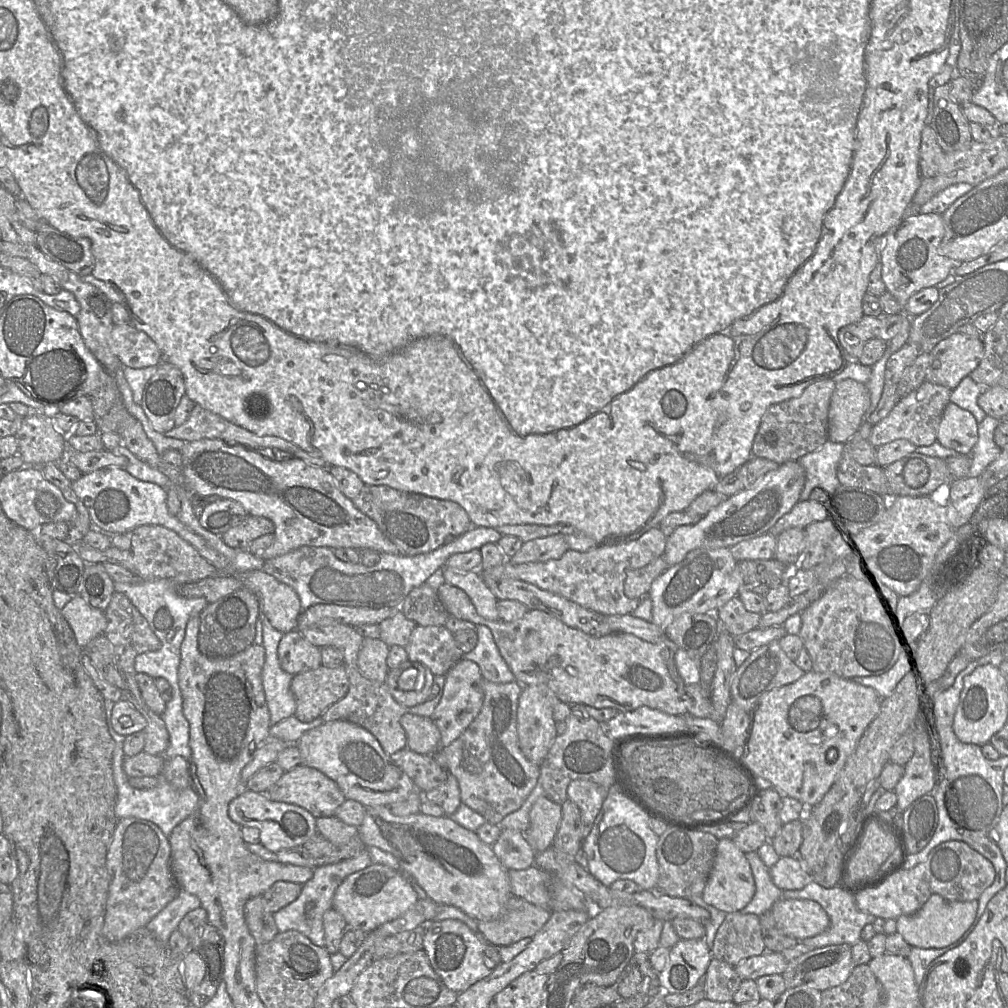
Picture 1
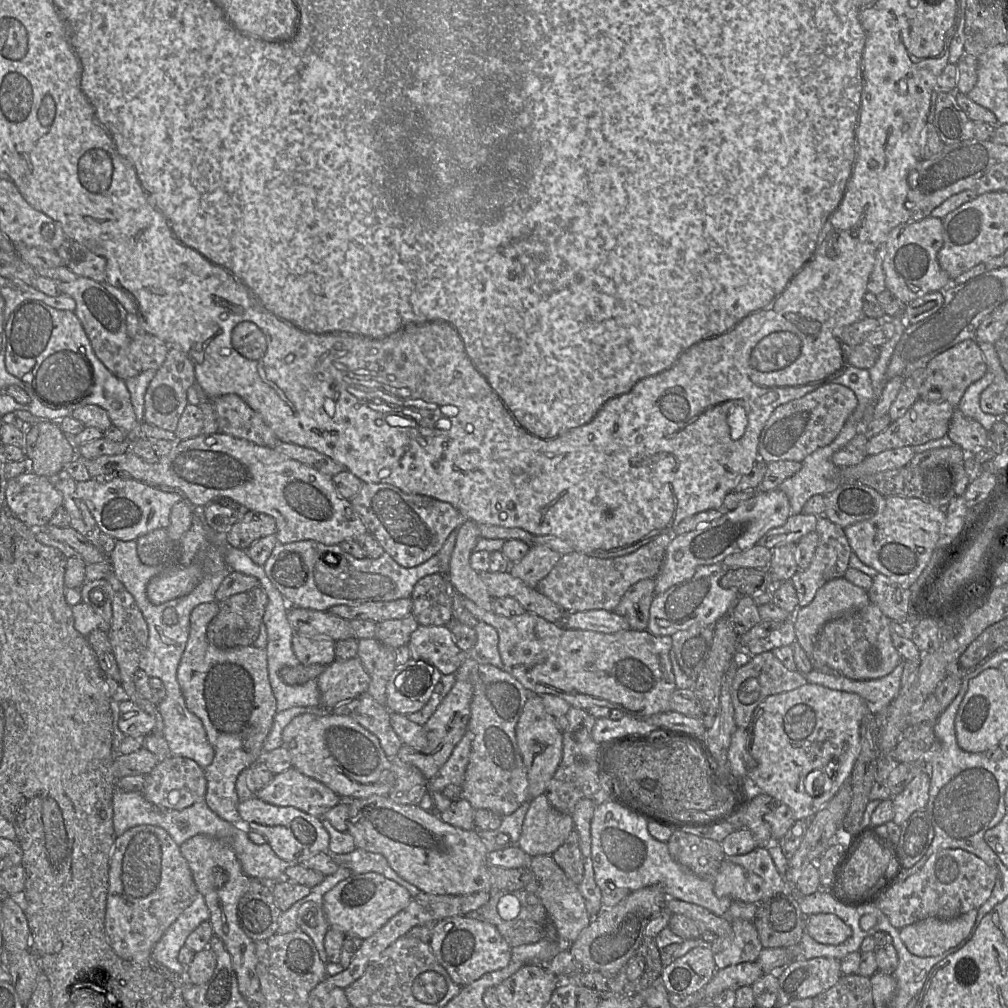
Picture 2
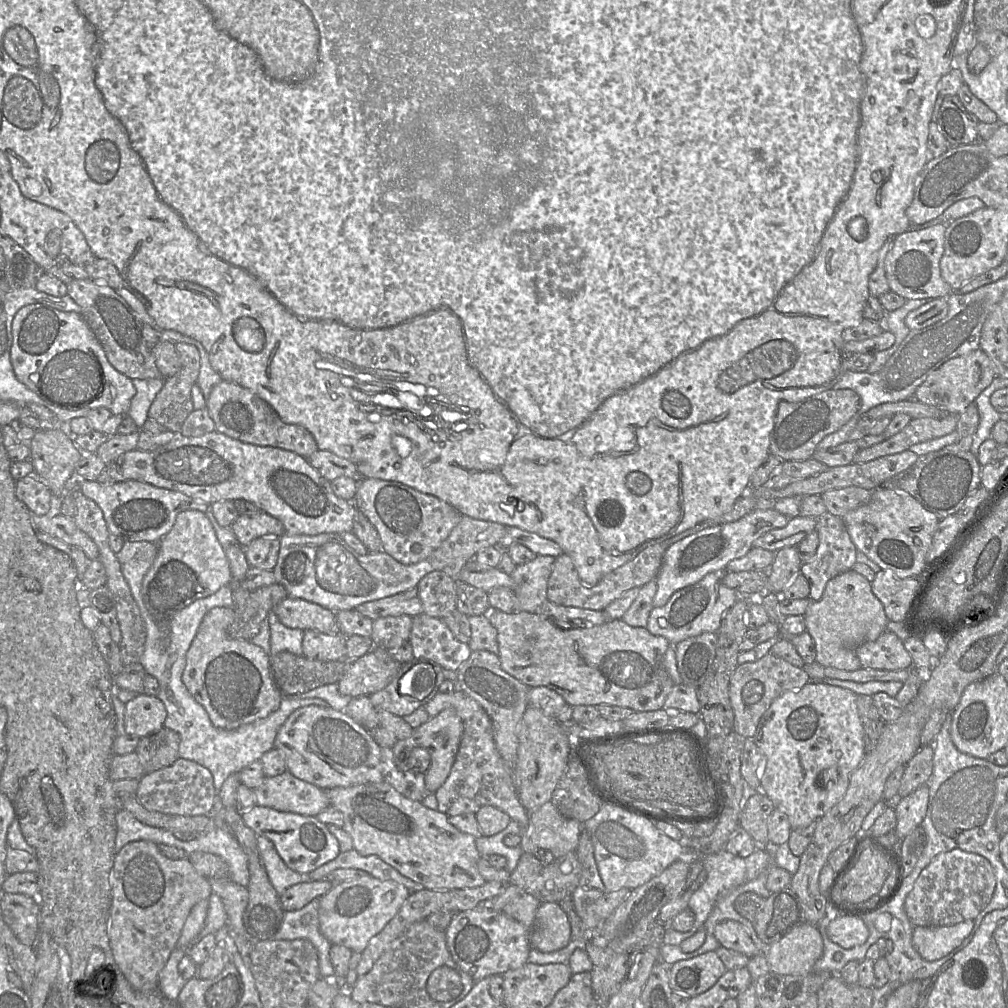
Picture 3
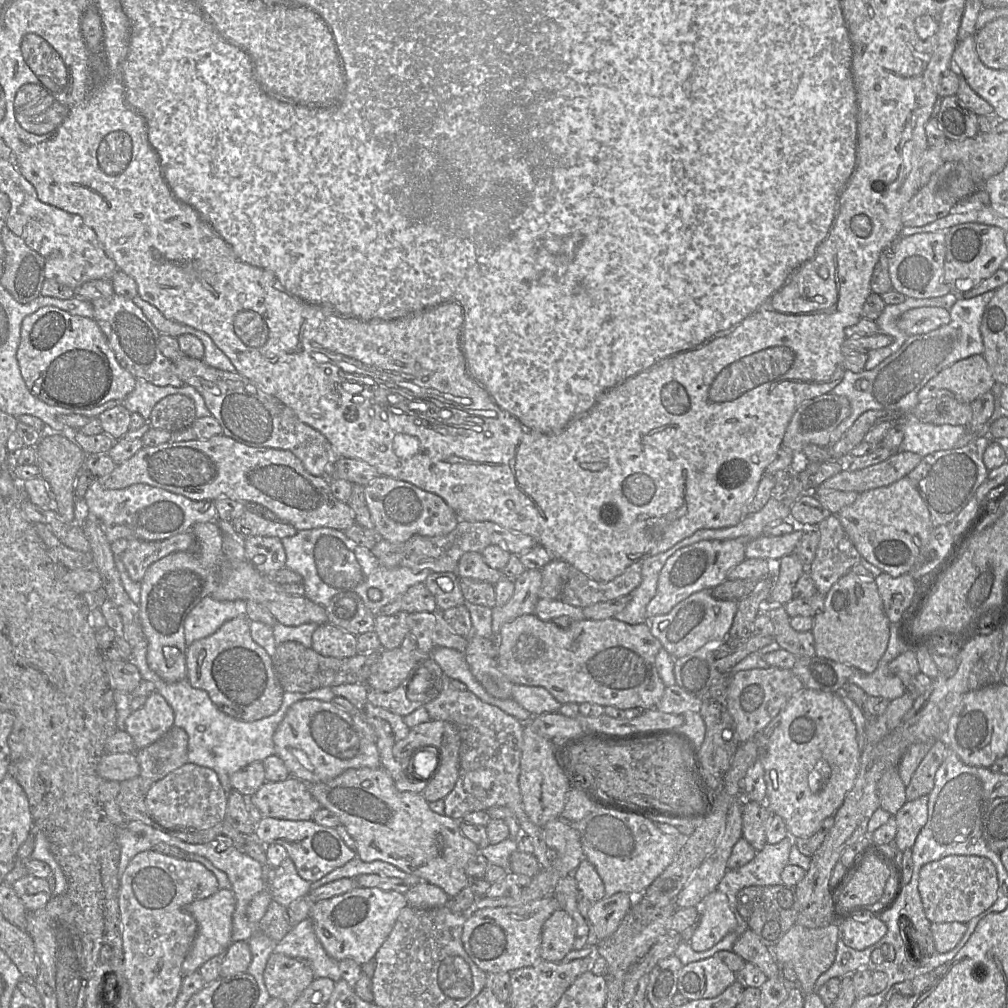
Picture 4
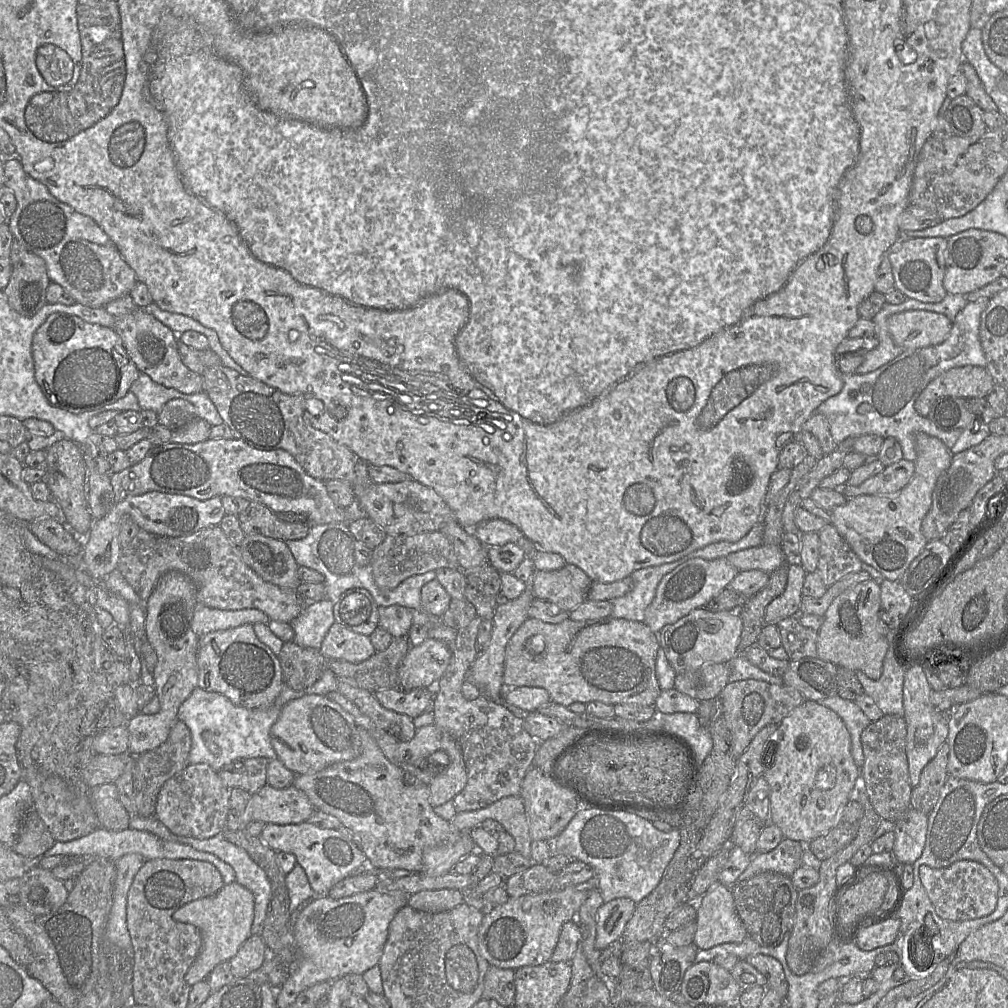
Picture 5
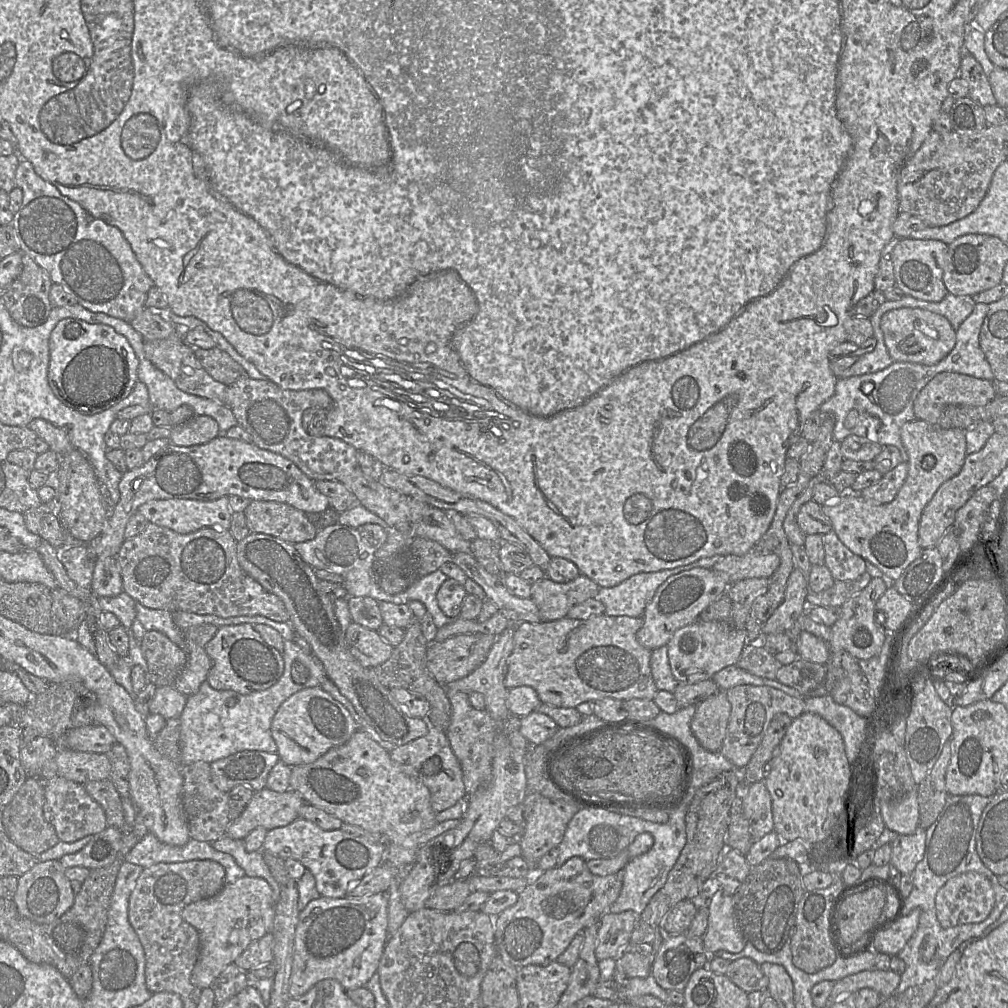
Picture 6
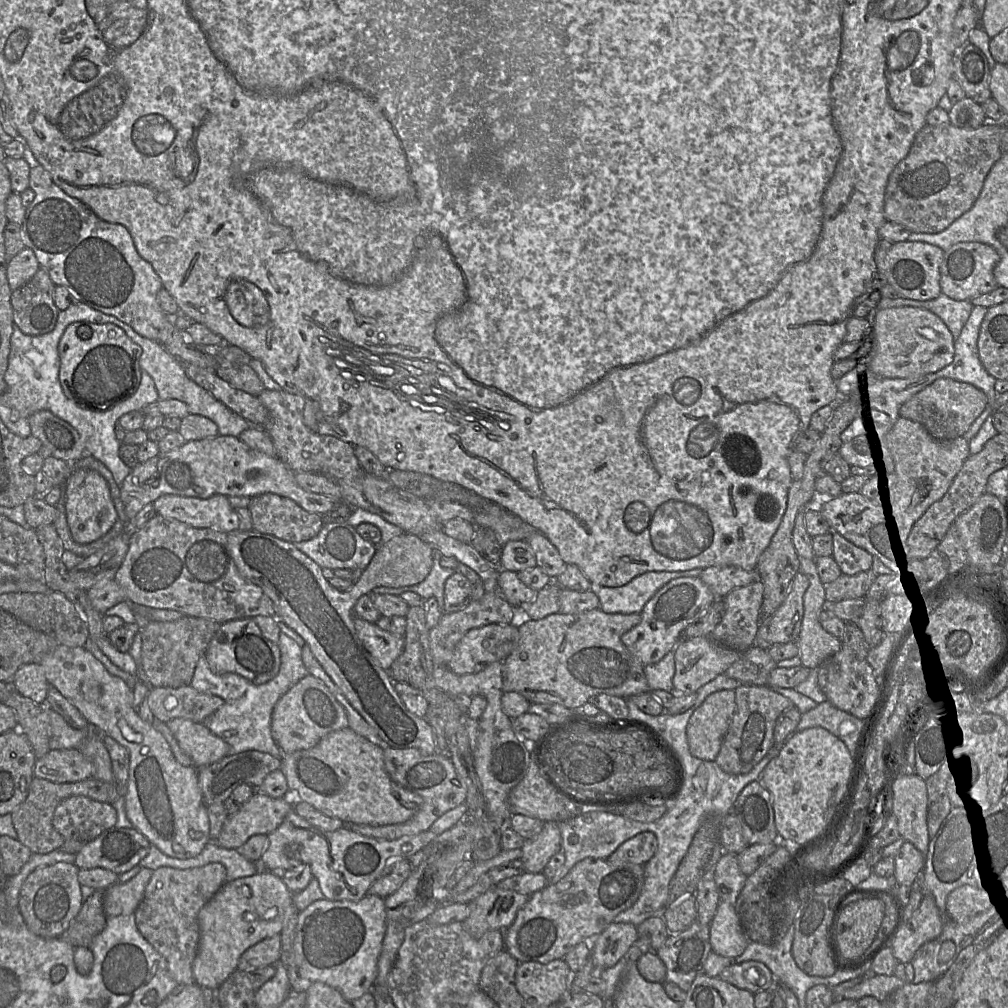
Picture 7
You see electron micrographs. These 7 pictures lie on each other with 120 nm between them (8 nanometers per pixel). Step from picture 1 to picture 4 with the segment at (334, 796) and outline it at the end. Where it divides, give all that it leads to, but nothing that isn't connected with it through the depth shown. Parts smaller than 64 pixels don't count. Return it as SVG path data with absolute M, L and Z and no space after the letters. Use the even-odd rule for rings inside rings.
M292 776L281 782L265 781L249 799L262 817L283 820L311 820L321 808L309 785Z

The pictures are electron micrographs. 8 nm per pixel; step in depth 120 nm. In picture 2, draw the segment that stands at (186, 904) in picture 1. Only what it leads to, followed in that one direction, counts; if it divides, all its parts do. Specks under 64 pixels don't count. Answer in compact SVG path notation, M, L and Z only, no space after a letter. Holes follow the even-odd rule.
M198 893L195 900L166 930L155 944L151 957L178 975L185 976L185 966L178 960L180 949L185 945L187 937L203 921L209 920L209 910L204 897Z

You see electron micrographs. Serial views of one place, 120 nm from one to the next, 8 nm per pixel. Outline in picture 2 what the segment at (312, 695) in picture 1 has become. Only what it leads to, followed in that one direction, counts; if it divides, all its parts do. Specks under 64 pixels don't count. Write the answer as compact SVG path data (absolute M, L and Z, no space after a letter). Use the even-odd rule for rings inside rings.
M358 657L349 660L334 660L325 666L316 679L320 691L320 705L333 709L341 703L365 693L370 676Z

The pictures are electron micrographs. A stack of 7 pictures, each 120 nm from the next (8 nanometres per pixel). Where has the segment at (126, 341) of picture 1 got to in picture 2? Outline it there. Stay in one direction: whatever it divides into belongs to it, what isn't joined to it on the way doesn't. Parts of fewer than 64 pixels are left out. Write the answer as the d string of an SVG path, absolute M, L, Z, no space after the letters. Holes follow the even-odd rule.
M144 333L130 340L129 359L138 372L158 370L166 359L169 347L158 337Z

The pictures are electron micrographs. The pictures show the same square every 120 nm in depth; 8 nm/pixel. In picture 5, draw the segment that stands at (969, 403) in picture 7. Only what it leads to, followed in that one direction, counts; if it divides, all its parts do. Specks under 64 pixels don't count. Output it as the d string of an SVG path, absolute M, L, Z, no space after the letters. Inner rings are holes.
M967 365L951 368L927 384L914 407L920 415L927 417L932 405L941 397L985 398L994 384L993 377L985 367Z

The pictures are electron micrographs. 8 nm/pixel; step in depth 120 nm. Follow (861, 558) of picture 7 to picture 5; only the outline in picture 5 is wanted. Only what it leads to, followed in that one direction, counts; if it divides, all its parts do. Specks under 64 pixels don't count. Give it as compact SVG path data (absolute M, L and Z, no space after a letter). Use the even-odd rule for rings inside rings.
M830 523L819 531L820 548L817 570L826 587L844 576L862 570L862 561Z

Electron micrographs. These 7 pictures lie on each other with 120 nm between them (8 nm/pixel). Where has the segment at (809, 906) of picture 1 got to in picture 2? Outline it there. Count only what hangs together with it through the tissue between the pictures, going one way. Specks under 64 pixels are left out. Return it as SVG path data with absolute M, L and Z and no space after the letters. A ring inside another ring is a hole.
M818 913L806 917L805 931L815 941L828 945L839 945L851 936L851 928L831 913Z

